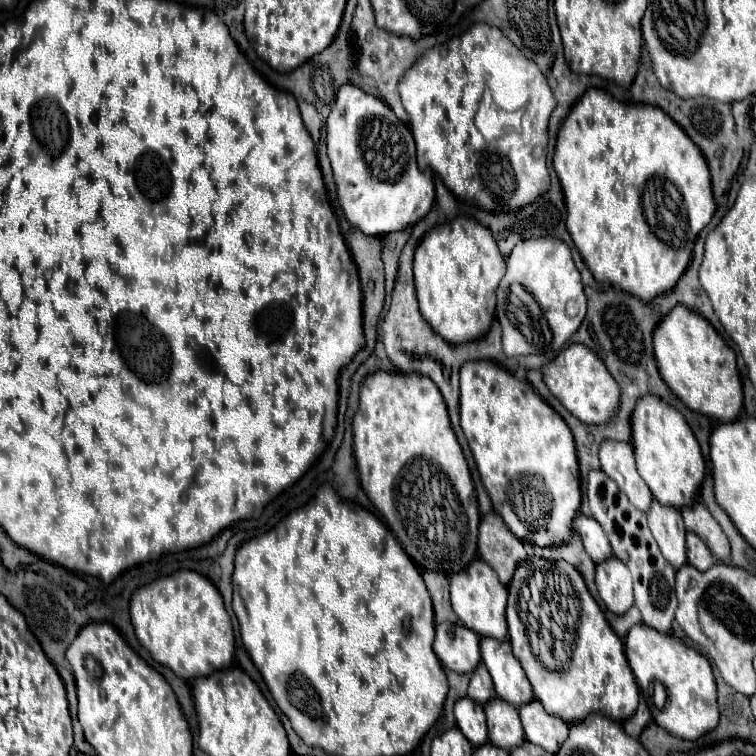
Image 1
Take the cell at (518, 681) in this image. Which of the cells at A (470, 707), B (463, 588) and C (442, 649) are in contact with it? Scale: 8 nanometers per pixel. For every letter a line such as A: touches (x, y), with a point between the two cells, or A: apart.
A: apart
B: touches (494, 638)
C: touches (479, 649)

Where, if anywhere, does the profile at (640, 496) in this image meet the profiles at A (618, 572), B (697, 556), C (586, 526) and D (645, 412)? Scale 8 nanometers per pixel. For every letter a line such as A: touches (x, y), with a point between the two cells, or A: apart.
A: apart
B: apart
C: apart
D: touches (638, 472)

